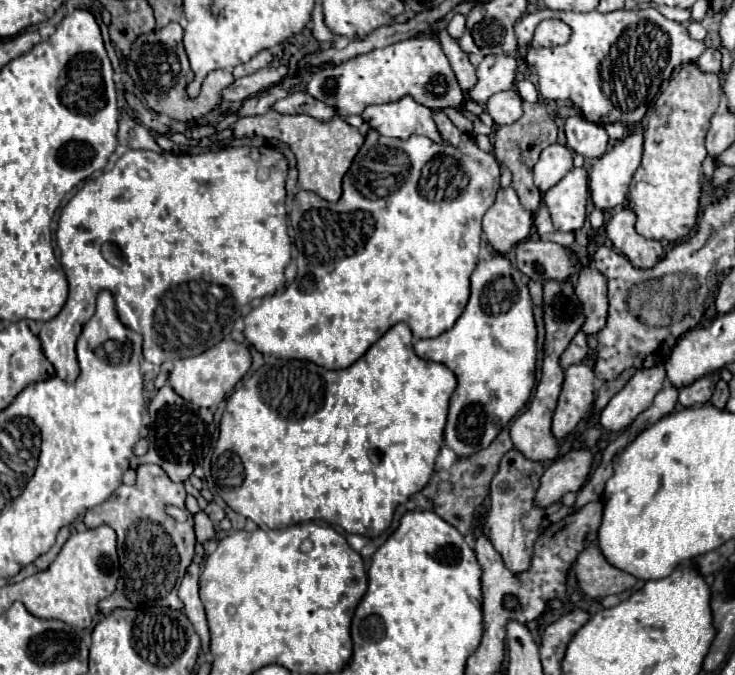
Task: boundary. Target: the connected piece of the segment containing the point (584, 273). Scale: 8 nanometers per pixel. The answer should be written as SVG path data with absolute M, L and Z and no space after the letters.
M583 267L577 277L575 293L577 293L577 299L585 315L585 323L581 331L585 335L597 335L607 323L607 281L605 277L597 269Z

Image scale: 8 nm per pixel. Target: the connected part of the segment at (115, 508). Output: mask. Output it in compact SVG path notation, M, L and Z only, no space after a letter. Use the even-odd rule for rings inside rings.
M141 465L137 467L135 485L117 487L105 503L85 513L83 521L87 527L109 525L117 531L117 549L119 549L123 575L117 583L115 593L99 603L99 611L103 615L111 613L111 609L117 609L117 607L137 609L143 605L183 609L183 603L177 597L177 587L179 587L179 575L185 575L187 567L193 561L193 549L195 549L193 515L189 515L185 523L177 523L173 517L169 517L163 511L163 507L171 503L171 505L177 505L179 509L185 509L185 497L187 493L183 483L173 483L159 465ZM137 533L167 533L171 537L171 543L175 545L175 553L167 553L167 557L141 557L141 537L137 545Z

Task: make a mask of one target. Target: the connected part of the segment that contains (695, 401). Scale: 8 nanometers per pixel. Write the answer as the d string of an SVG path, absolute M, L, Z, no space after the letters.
M701 377L701 379L693 381L687 387L681 387L681 391L679 391L679 403L683 407L705 405L705 403L709 403L713 391L715 391L715 383L709 377Z

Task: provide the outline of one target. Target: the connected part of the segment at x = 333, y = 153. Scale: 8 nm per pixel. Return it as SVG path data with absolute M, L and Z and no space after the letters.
M269 109L265 115L243 117L235 123L235 137L259 135L265 139L279 139L291 147L297 157L299 169L299 187L317 193L325 201L339 201L341 197L341 179L351 167L353 157L363 145L363 135L357 127L343 121L339 115L333 115L329 121L317 121L309 115L281 115Z

